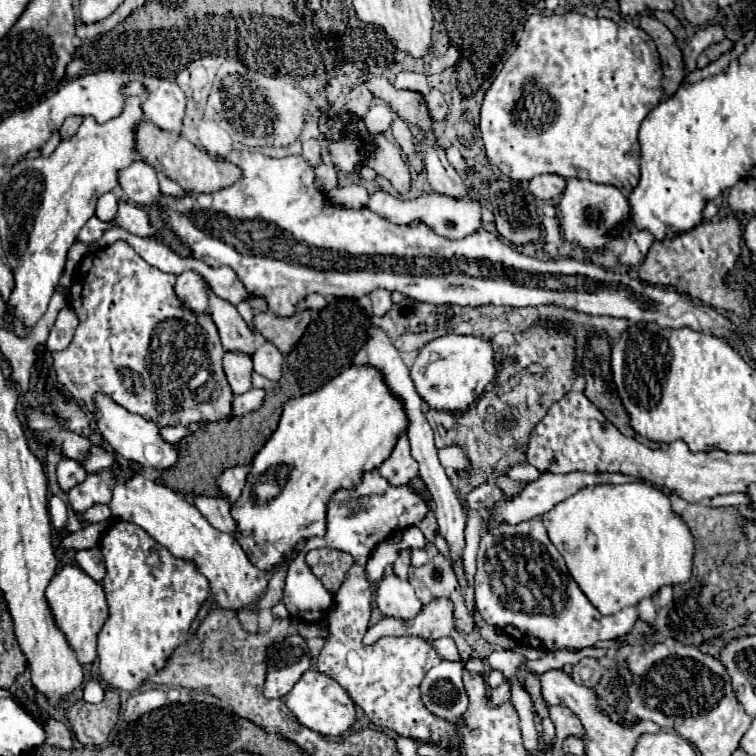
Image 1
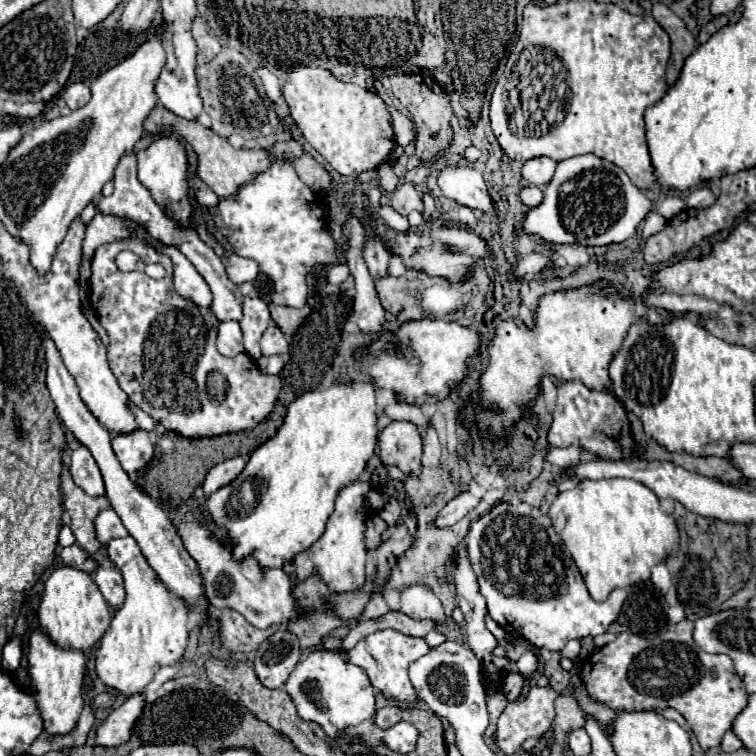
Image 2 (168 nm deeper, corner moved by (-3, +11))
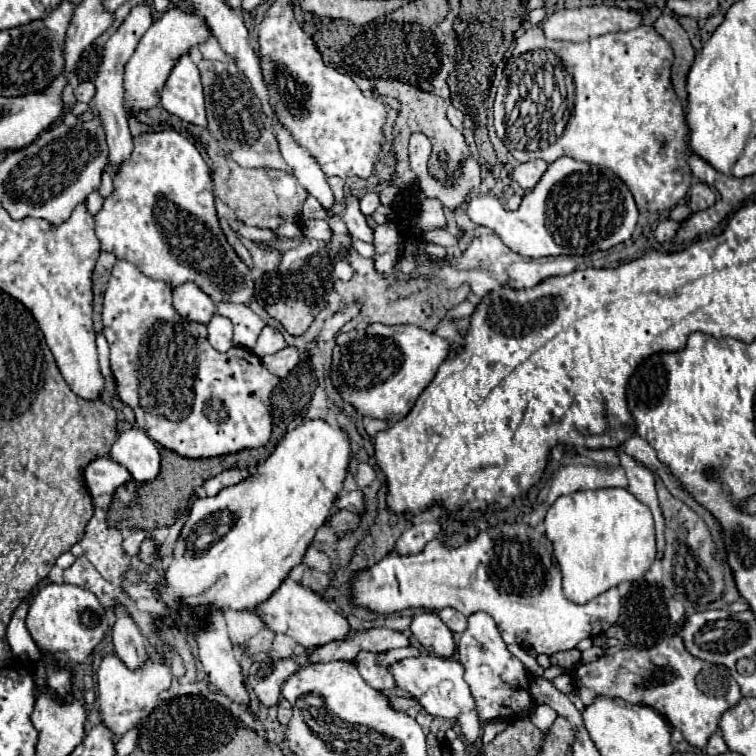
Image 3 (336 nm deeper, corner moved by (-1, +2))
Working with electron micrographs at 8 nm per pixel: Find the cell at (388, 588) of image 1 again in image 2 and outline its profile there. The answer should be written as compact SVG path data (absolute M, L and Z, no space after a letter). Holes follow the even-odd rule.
M426 586L406 588L402 592L400 600L402 600L400 612L404 612L406 616L410 616L414 620L432 620L436 624L442 624L446 620L446 614L444 614L440 600Z

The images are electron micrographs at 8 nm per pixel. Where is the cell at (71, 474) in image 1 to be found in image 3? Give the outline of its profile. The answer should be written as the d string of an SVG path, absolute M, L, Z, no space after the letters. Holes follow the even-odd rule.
M96 457L82 469L84 487L92 497L98 497L102 493L114 493L114 489L128 479L130 473L126 473L126 469L122 469L120 465L114 465L110 457Z

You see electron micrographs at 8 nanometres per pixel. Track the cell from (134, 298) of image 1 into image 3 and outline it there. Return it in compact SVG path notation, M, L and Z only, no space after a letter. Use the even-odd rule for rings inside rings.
M118 259L110 281L108 281L108 289L104 293L104 305L102 305L102 323L104 323L104 337L110 345L110 365L112 365L112 373L120 391L120 399L134 411L136 415L136 425L140 429L144 429L156 443L160 443L162 447L168 447L172 451L176 451L182 457L192 457L192 459L200 459L200 457L216 457L216 455L226 455L226 453L236 453L242 449L254 449L254 447L262 447L268 443L270 435L272 435L272 415L270 415L270 395L272 389L278 383L278 377L268 373L268 369L260 363L260 359L246 349L238 349L232 347L226 353L218 353L210 343L208 343L208 327L202 323L194 323L194 321L186 321L184 317L180 317L176 313L176 309L172 307L172 289L158 279L150 279L144 273L140 273L140 269L124 259Z

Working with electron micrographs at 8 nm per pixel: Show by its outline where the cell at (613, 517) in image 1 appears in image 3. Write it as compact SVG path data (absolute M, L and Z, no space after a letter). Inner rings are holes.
M596 489L596 491L576 491L572 495L558 497L544 519L546 537L552 541L554 557L562 569L564 593L570 601L584 605L604 591L618 587L620 583L638 581L656 559L656 539L654 521L648 505L638 501L626 489Z

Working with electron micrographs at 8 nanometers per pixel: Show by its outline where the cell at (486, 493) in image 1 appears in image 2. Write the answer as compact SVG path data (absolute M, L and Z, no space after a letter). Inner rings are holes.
M462 492L456 498L452 498L440 512L438 516L432 520L432 526L436 528L446 528L456 524L458 520L462 520L480 500L472 494L472 492Z

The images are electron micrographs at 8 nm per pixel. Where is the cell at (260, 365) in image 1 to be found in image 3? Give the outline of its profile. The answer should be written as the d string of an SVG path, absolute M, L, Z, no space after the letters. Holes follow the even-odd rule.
M266 325L266 327L262 329L262 333L260 333L258 341L256 341L254 353L256 353L258 357L264 357L264 355L272 355L272 353L278 353L278 351L282 351L284 347L286 347L286 341L284 341L282 333Z

